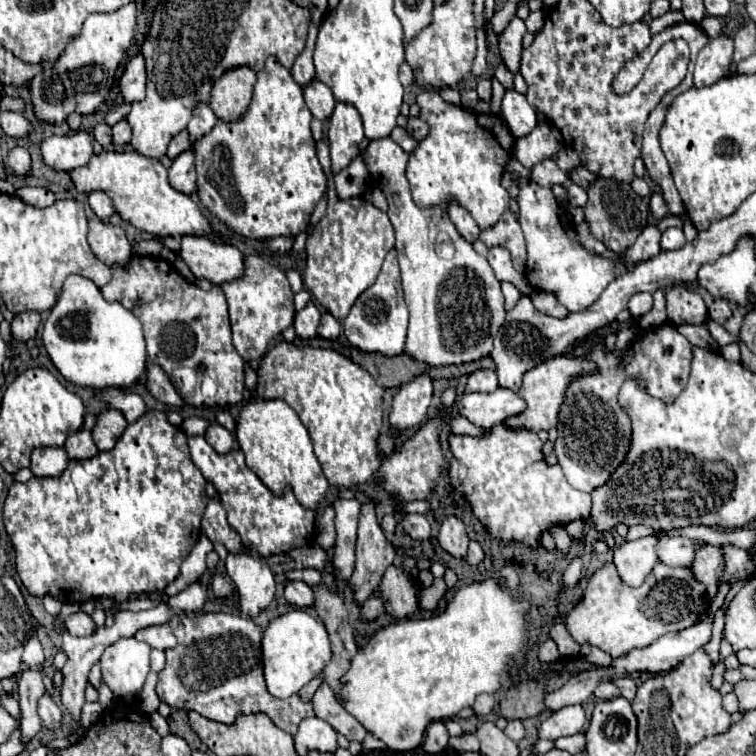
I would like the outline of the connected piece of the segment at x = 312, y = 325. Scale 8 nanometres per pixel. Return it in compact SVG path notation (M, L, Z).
M310 301L310 303L308 303L302 311L298 311L296 317L294 317L296 335L300 335L302 339L314 337L314 335L316 335L318 321L320 321L320 311L318 311L318 307Z

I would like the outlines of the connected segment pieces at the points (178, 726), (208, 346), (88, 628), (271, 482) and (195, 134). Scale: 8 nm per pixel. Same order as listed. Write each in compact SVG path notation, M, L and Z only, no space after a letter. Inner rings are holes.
M174 709L168 717L168 725L170 725L170 733L182 737L192 749L200 749L202 741L200 737L192 731L190 723L188 723L188 713L184 709Z
M134 255L128 267L112 267L112 281L102 287L102 295L108 301L122 303L140 319L148 361L160 365L168 377L172 377L174 369L190 367L198 375L208 377L216 383L218 389L212 397L206 397L198 389L190 399L186 399L188 405L204 409L216 405L236 405L242 401L244 361L232 345L228 305L218 285L214 285L210 291L202 291L194 283L188 283L164 259Z
M78 611L78 613L72 613L64 619L64 627L70 635L92 635L96 631L94 627L94 621L90 615Z
M252 397L252 401L240 411L236 439L246 455L246 465L262 479L266 487L270 487L270 491L274 491L274 495L282 495L282 491L292 489L302 507L314 511L322 507L330 485L312 451L312 441L306 427L288 403Z
M204 103L196 105L194 111L192 111L192 119L188 123L190 141L196 143L200 137L204 137L206 133L210 133L212 127L216 125L216 121L218 121L218 117L214 115L214 111L208 105L204 105Z

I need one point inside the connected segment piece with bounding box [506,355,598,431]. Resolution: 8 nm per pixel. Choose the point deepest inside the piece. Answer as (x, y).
(544, 387)

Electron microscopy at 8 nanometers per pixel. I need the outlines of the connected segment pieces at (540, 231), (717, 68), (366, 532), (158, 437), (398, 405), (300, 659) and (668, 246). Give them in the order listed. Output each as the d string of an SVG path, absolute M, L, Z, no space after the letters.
M520 179L518 187L520 195L516 201L520 205L520 227L528 245L528 261L524 271L528 283L534 289L554 293L568 311L584 311L614 279L614 263L600 255L588 253L578 243L574 229L562 225L560 207L550 187L542 187L530 179Z
M720 35L712 39L696 57L694 87L708 87L720 81L730 67L732 51L734 51L732 37Z
M362 505L358 543L356 543L356 567L350 577L354 599L362 605L380 585L380 579L388 565L394 563L396 551L386 541L374 513L374 505Z
M148 411L144 417L140 417L138 421L126 427L122 437L114 445L114 449L102 451L90 459L80 459L80 461L72 459L60 477L30 477L24 483L18 483L18 481L12 483L12 487L8 489L8 497L4 501L4 525L16 549L16 571L30 595L36 595L36 597L52 595L54 599L62 603L84 603L84 601L104 599L104 597L110 597L114 601L128 601L132 593L136 595L138 593L162 593L166 585L178 577L184 557L190 555L192 547L196 545L200 537L202 511L206 509L206 503L208 503L204 487L206 487L206 479L202 477L198 467L194 467L190 459L186 433L180 427L172 425L164 411Z
M422 373L410 379L394 397L394 405L390 411L390 423L394 429L414 427L426 419L426 411L432 399L432 377Z
M294 609L280 615L278 619L270 621L270 625L264 631L264 637L262 637L264 677L266 677L268 691L274 697L286 699L298 693L306 683L322 675L330 659L332 659L332 649L330 649L330 639L324 623L302 609Z
M670 227L662 233L662 239L660 239L660 247L662 251L676 251L680 247L684 247L686 243L686 237L682 233L682 229L676 229L676 227Z

